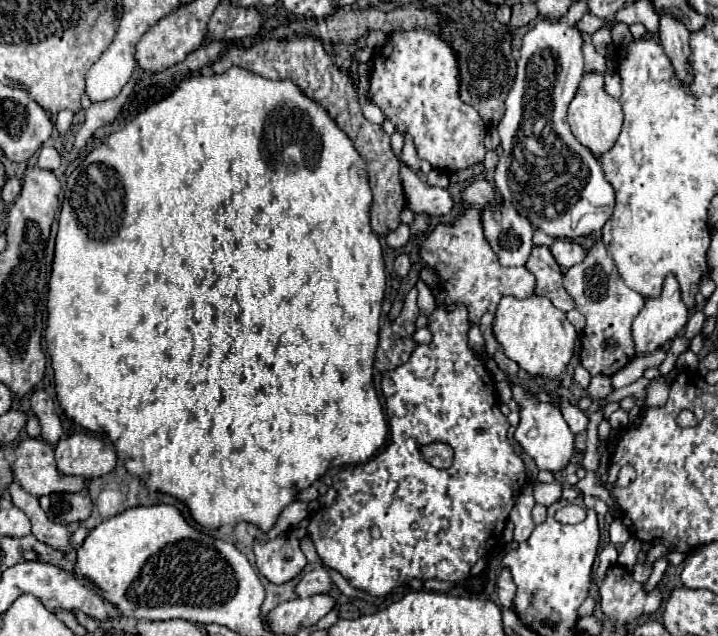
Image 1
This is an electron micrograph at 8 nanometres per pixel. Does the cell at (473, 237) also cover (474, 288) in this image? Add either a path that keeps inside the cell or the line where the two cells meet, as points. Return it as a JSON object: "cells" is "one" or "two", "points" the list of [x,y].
{"cells":"one","points":[[479,288]]}

